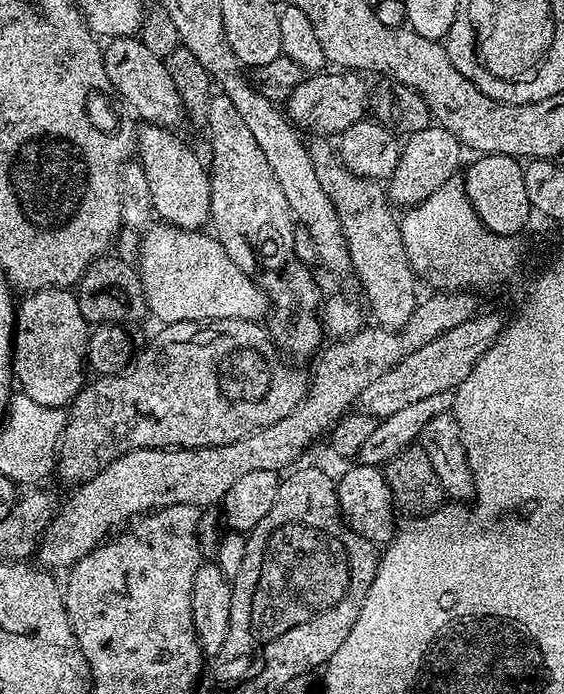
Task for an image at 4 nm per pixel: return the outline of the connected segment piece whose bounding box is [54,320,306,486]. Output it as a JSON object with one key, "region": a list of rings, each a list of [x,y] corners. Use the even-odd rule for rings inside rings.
{"region":[[[195,320],[194,322],[165,324],[159,330],[161,332],[141,352],[139,349],[138,355],[131,366],[125,367],[119,374],[110,376],[97,375],[92,378],[96,380],[89,379],[67,409],[68,421],[60,439],[58,459],[54,472],[57,477],[60,475],[66,483],[72,484],[71,486],[85,484],[87,480],[94,478],[94,474],[98,474],[103,468],[110,466],[110,462],[122,458],[126,453],[133,452],[136,448],[209,448],[210,446],[233,444],[250,434],[260,431],[261,428],[274,426],[274,422],[289,416],[306,395],[306,376],[303,376],[300,372],[295,372],[291,368],[291,366],[293,367],[291,363],[288,363],[288,365],[280,361],[281,353],[273,344],[267,327],[261,326],[255,320],[210,320],[207,322]]]}

